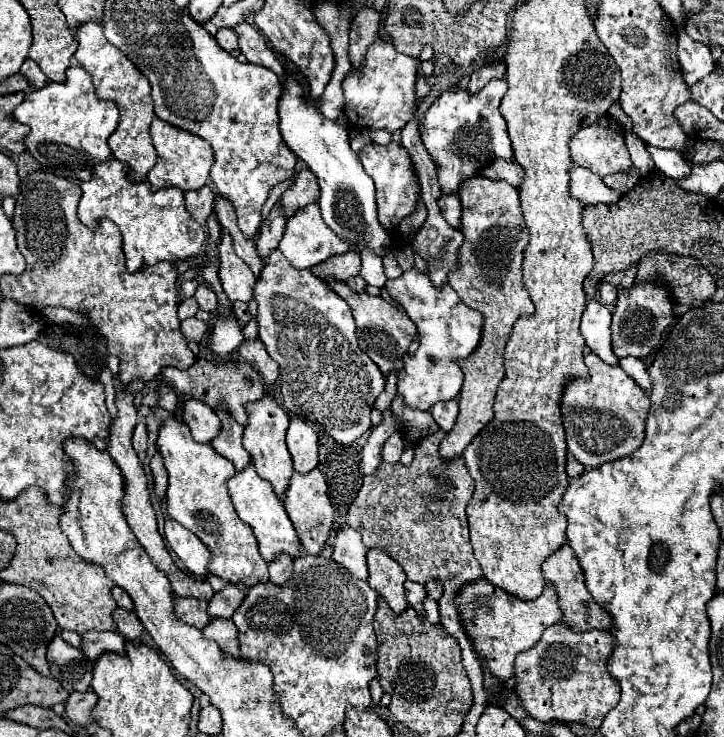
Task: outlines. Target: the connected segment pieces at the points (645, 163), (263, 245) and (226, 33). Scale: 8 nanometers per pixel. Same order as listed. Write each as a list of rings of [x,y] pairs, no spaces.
[[[625,132],[625,142],[627,142],[627,150],[631,154],[631,162],[639,168],[639,172],[645,176],[649,174],[655,166],[653,166],[653,160],[647,152],[647,146],[641,142],[641,138],[637,138],[633,132]]]
[[[275,204],[273,210],[269,212],[269,216],[265,218],[263,226],[261,226],[259,238],[255,240],[255,248],[259,250],[259,256],[263,260],[279,246],[279,242],[283,238],[283,232],[285,232],[285,216],[283,216],[281,206]]]
[[[221,28],[217,34],[215,34],[219,46],[223,50],[227,50],[231,56],[239,56],[239,46],[237,46],[237,36],[231,28]]]

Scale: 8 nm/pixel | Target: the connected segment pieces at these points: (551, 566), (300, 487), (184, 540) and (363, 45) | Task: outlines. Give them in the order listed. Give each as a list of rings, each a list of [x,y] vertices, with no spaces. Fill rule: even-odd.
[[[565,544],[561,546],[553,556],[549,556],[543,562],[543,578],[547,584],[551,584],[559,596],[559,606],[561,606],[561,622],[567,624],[573,632],[587,632],[587,630],[609,630],[611,628],[611,618],[607,616],[607,612],[595,604],[595,600],[591,598],[591,594],[585,588],[585,578],[581,572],[581,566],[577,562],[577,558],[573,556],[571,548]]]
[[[317,468],[311,470],[309,474],[293,472],[293,478],[291,478],[289,488],[285,492],[285,498],[283,498],[283,504],[285,504],[289,520],[293,522],[307,554],[321,554],[321,550],[329,538],[331,526],[333,526],[333,514],[335,514],[331,500],[329,500],[329,494],[327,494],[327,482],[325,482],[323,474]]]
[[[175,520],[165,522],[165,540],[169,548],[177,554],[177,558],[185,564],[185,568],[195,574],[195,576],[205,576],[207,574],[207,564],[209,564],[209,550],[201,540],[183,528]]]
[[[363,6],[353,22],[351,22],[351,42],[349,42],[349,58],[353,62],[353,68],[363,64],[363,56],[369,48],[369,44],[375,40],[377,30],[379,30],[379,22],[381,22],[381,12],[369,6]]]

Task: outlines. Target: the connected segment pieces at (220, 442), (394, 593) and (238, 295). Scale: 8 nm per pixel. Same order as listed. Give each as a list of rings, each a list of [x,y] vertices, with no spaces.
[[[217,406],[215,412],[221,420],[221,432],[219,436],[215,436],[215,440],[211,440],[211,446],[223,458],[231,460],[237,470],[243,470],[251,462],[247,450],[241,444],[245,428],[239,426],[239,422],[235,422],[235,418],[227,412],[227,406]]]
[[[369,550],[367,552],[367,568],[369,568],[369,586],[379,592],[381,598],[391,606],[393,612],[405,612],[407,598],[403,590],[403,582],[407,580],[403,568],[389,558],[383,550]]]
[[[223,234],[219,244],[219,280],[231,302],[249,302],[253,298],[255,276],[251,268],[235,254],[233,240],[229,234]]]

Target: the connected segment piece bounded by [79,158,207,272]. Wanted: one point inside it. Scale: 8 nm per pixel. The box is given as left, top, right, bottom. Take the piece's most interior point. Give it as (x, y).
(156, 226)

